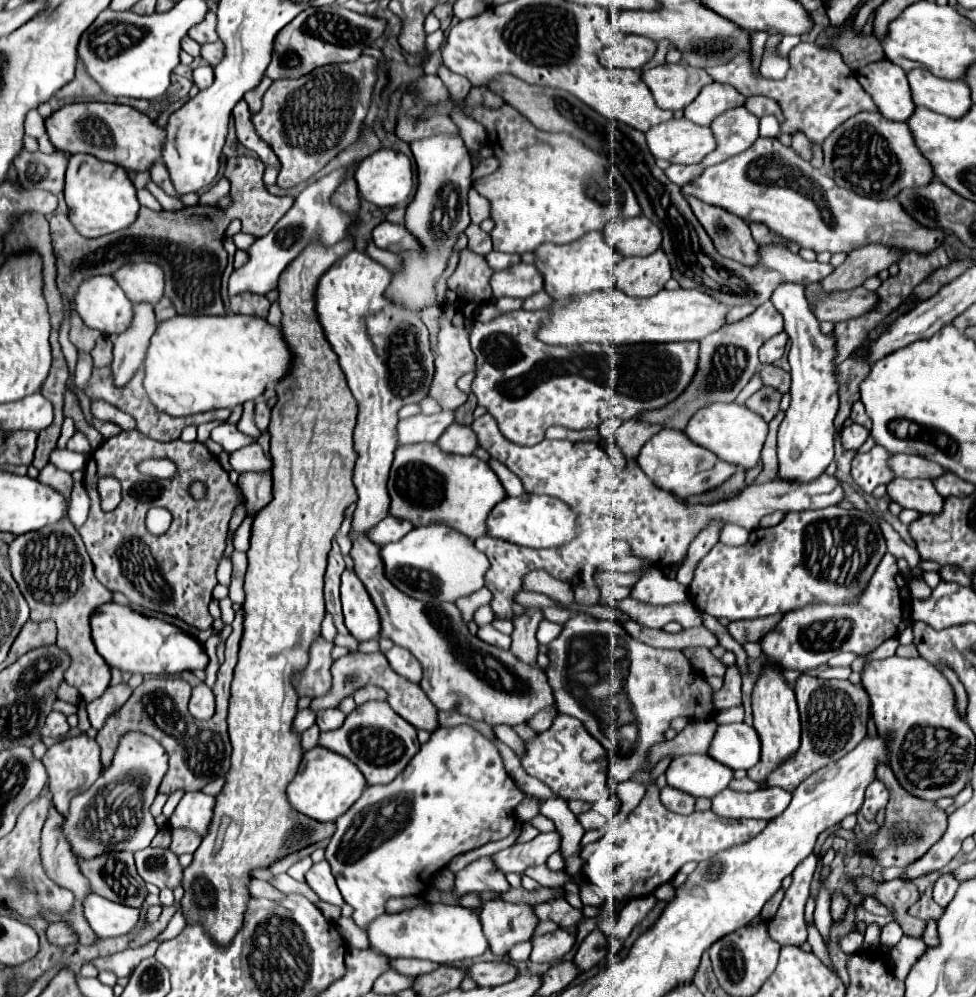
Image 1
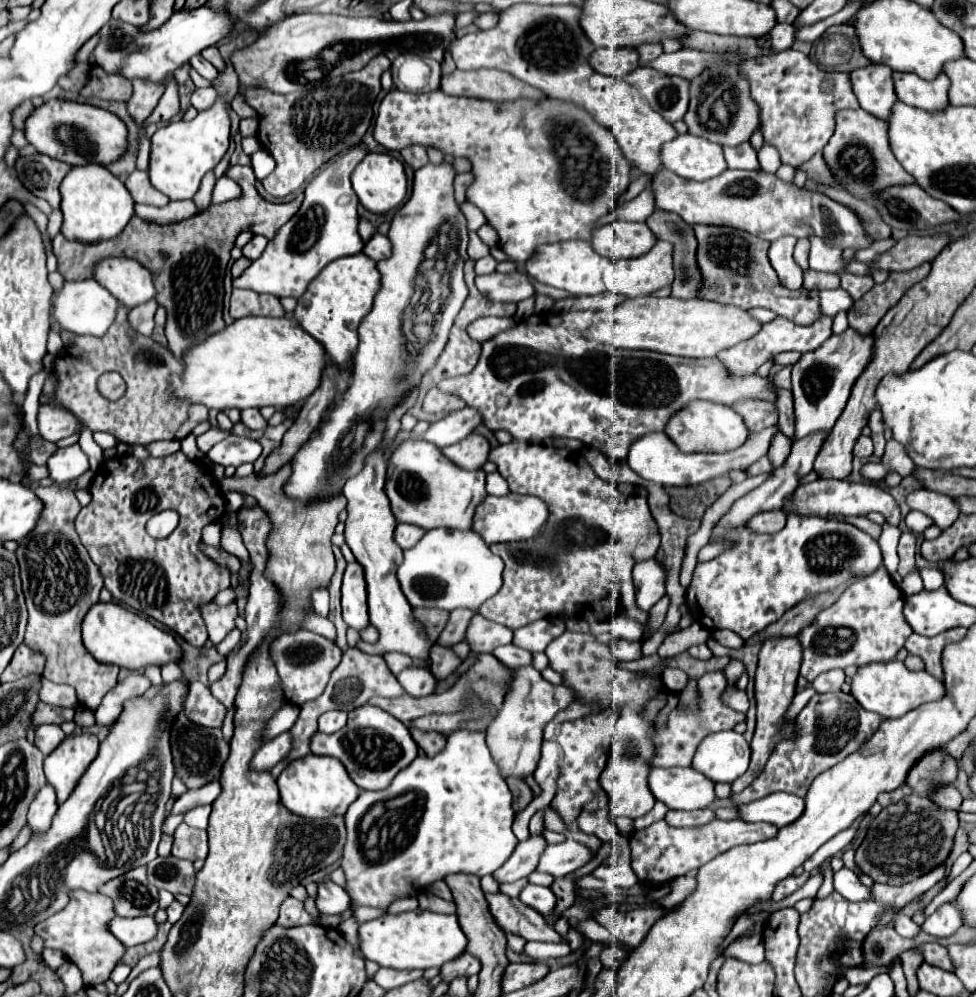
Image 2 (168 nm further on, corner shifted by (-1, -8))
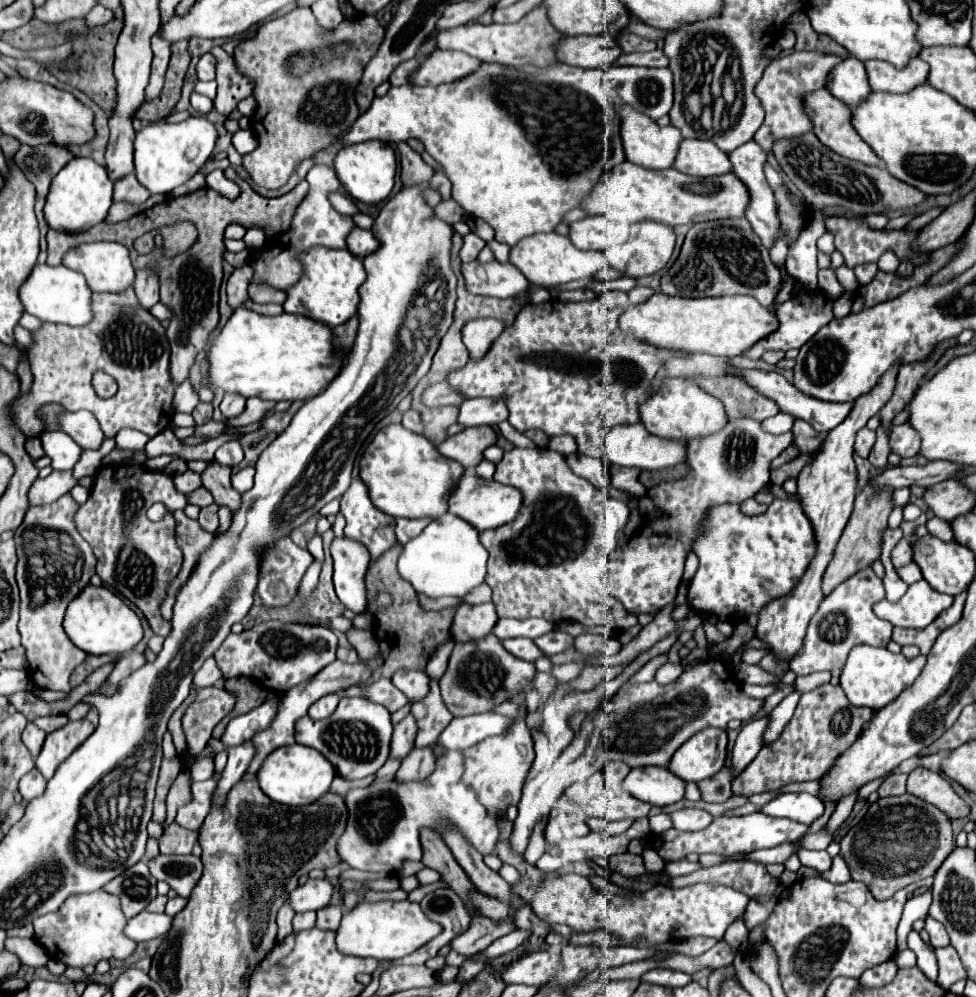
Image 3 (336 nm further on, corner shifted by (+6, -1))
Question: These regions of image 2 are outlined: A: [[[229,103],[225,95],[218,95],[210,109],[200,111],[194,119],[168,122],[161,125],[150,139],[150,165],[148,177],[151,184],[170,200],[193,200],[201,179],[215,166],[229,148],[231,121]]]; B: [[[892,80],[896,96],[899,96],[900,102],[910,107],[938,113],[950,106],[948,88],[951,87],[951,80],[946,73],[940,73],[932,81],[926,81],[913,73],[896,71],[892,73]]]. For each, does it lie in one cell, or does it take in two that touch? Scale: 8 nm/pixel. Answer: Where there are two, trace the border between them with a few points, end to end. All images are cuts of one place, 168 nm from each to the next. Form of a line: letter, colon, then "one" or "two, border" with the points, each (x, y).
A: one
B: one

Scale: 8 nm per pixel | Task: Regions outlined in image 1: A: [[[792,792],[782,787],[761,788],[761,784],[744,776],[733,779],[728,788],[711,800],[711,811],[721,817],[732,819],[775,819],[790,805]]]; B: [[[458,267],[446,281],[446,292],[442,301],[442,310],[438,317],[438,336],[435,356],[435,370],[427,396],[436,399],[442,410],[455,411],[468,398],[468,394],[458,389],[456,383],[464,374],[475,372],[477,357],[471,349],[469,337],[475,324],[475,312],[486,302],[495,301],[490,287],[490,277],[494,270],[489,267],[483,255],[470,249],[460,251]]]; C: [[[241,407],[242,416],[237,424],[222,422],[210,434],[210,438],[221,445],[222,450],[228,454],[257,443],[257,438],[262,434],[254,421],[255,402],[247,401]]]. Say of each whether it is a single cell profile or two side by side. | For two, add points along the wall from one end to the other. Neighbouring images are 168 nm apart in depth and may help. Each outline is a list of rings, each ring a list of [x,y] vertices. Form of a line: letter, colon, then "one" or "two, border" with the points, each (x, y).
A: two, border (728, 788), (739, 791), (751, 791), (761, 788)
B: one
C: two, border (237, 424), (236, 427), (238, 429), (256, 438)

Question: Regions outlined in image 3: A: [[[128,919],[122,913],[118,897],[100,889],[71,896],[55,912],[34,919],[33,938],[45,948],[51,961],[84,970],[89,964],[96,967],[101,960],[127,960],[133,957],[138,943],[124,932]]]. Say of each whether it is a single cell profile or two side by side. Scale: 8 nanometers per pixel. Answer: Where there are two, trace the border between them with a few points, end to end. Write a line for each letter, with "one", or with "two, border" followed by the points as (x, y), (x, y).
A: one

